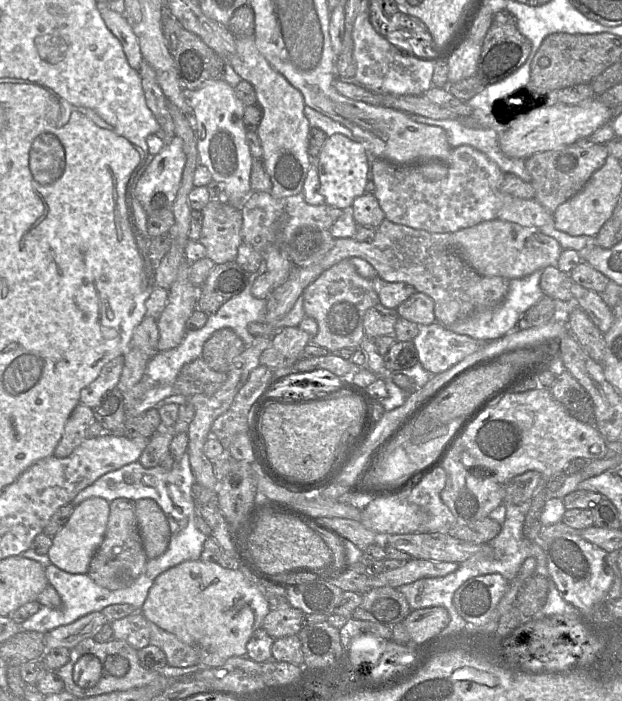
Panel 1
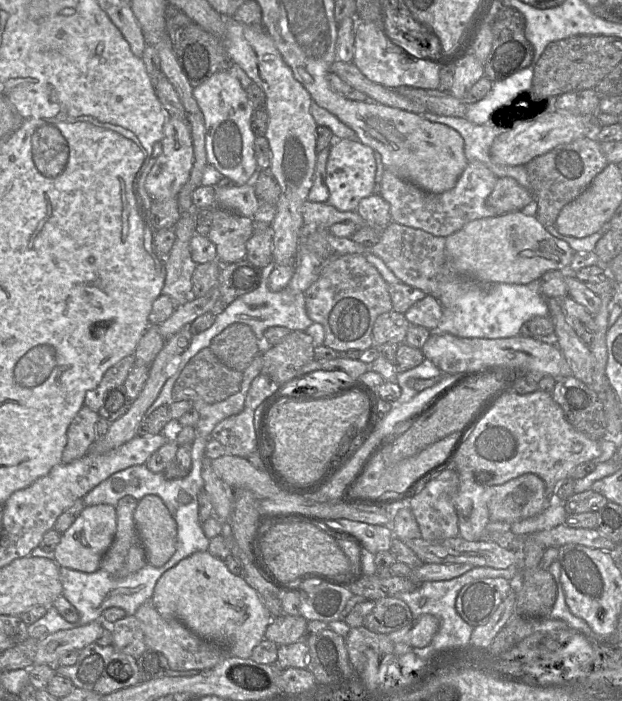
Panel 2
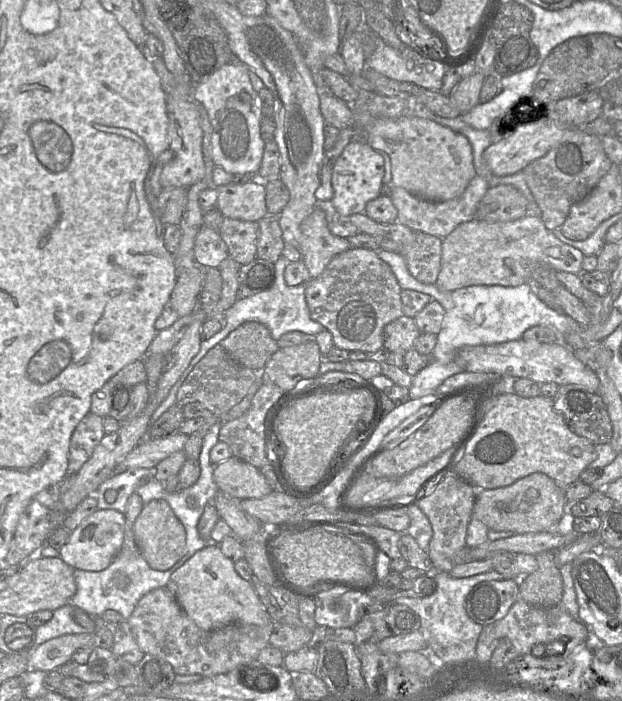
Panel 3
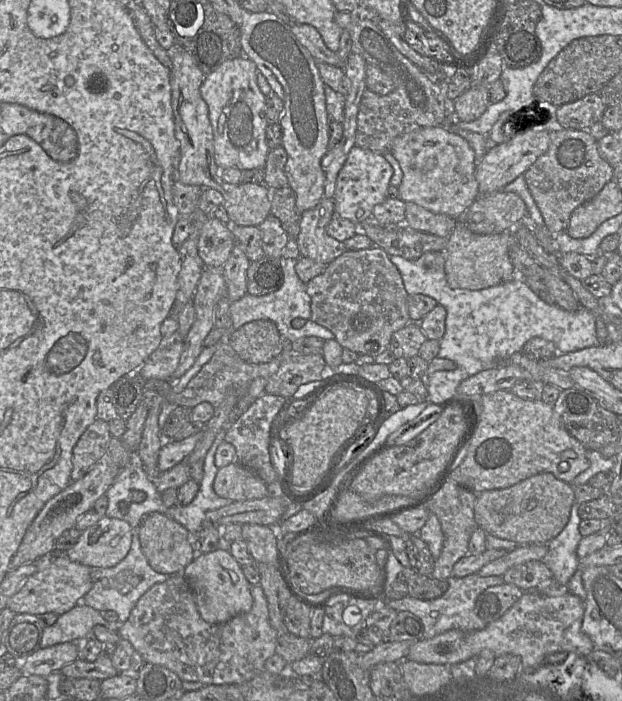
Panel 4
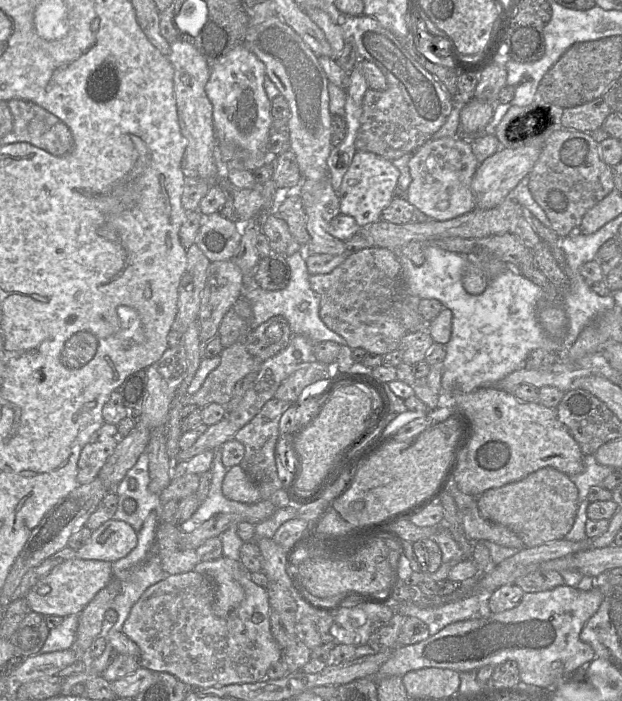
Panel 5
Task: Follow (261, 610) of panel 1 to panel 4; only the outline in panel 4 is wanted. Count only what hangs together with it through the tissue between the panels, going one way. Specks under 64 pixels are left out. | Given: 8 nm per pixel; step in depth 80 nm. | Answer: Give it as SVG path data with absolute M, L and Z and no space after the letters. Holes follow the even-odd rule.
M218 548L209 553L201 553L183 570L192 590L201 617L210 624L220 624L234 616L248 612L253 605L250 583L242 571L242 566L229 551Z

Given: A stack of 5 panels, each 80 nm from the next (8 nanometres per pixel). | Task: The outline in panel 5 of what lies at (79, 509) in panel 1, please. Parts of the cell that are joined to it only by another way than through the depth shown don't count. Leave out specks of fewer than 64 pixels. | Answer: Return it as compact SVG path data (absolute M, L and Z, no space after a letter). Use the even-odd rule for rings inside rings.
M110 519L92 531L89 540L76 550L76 558L115 562L137 545L137 532L128 523Z

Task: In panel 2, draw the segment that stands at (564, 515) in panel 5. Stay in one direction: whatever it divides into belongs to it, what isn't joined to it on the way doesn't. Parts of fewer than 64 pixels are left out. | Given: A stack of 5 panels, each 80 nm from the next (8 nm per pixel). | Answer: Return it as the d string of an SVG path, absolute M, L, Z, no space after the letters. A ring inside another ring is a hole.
M526 473L504 484L486 487L490 520L512 523L533 517L549 506L545 482L534 473Z

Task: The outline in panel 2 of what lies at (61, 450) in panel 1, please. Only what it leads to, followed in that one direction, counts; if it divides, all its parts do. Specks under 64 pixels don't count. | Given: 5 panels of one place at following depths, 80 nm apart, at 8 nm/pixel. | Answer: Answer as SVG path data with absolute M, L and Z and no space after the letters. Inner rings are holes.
M86 405L78 411L67 430L67 443L62 453L62 462L70 463L91 451L97 439L95 427L99 414Z

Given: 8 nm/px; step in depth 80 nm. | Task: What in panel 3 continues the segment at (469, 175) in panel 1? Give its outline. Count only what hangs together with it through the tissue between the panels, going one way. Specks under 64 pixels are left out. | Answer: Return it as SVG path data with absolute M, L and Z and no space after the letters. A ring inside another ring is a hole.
M476 175L469 182L463 194L452 200L443 202L428 201L396 186L391 187L390 199L398 211L397 223L414 231L421 231L444 239L458 225L475 219L478 205L489 188L488 182L483 177Z

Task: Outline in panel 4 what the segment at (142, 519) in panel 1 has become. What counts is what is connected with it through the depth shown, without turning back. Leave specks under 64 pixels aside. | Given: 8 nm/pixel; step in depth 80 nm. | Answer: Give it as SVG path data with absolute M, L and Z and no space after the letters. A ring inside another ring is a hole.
M148 514L137 530L141 549L155 571L183 574L185 567L195 559L188 530L166 514Z

